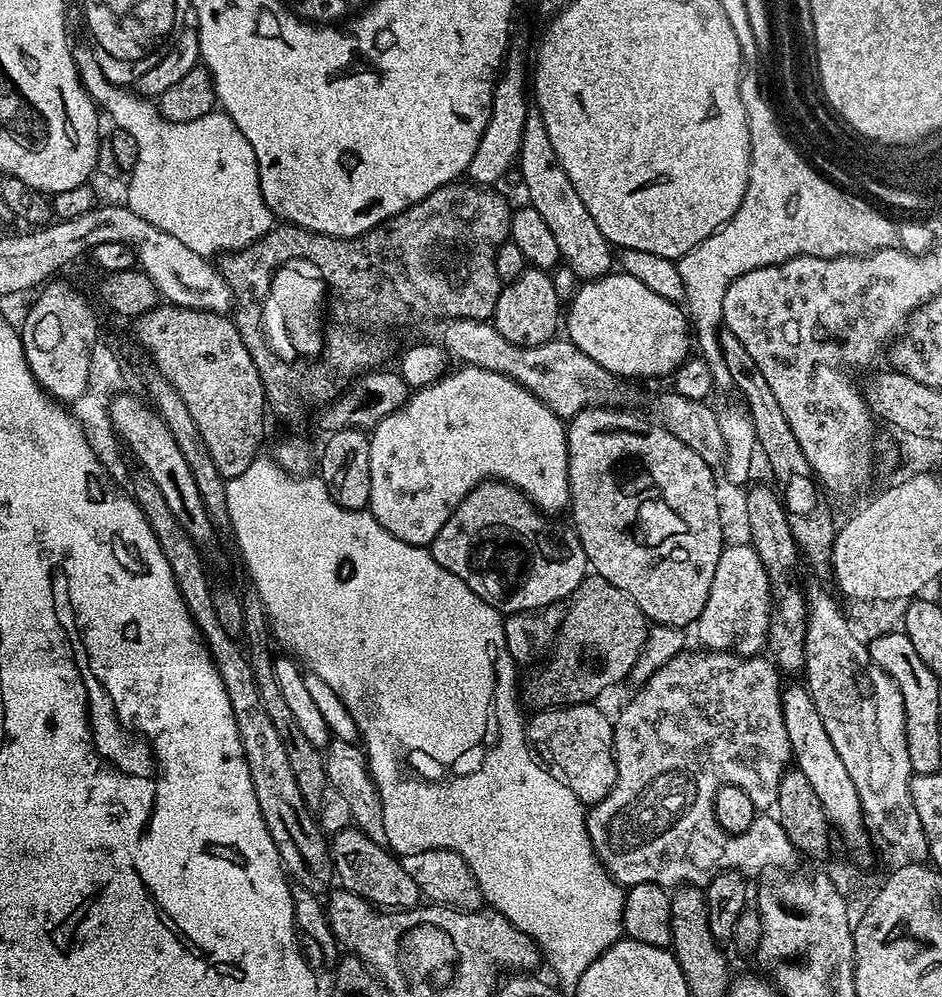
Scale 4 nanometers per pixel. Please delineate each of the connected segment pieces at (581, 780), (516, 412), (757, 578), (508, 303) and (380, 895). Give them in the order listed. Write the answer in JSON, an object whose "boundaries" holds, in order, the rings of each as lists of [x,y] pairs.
{"boundaries":[[[[596,704],[563,705],[537,711],[526,724],[526,738],[541,756],[548,756],[564,784],[574,791],[586,806],[597,804],[610,792],[617,780],[616,760],[613,758],[611,719]]],[[[460,366],[460,369],[449,371],[440,380],[435,380],[430,386],[415,389],[409,395],[408,401],[394,414],[382,418],[375,428],[371,429],[368,441],[370,442],[370,498],[368,508],[374,519],[381,524],[394,538],[398,538],[407,544],[431,545],[433,538],[446,526],[446,518],[454,514],[454,510],[466,498],[468,492],[472,492],[483,484],[485,480],[502,480],[506,484],[513,484],[518,491],[524,493],[541,513],[560,512],[570,504],[570,482],[568,481],[568,433],[566,424],[539,400],[532,392],[528,392],[517,380],[503,376],[500,372],[491,372],[485,368]]],[[[729,543],[718,558],[714,582],[710,582],[710,598],[694,625],[696,636],[705,649],[730,652],[737,656],[754,656],[765,651],[768,623],[772,617],[772,587],[762,564],[762,558],[751,543]]],[[[525,267],[518,278],[507,281],[498,294],[494,314],[490,318],[498,334],[515,344],[526,347],[545,344],[557,335],[556,327],[562,324],[562,301],[554,290],[551,275],[543,268]]],[[[349,826],[335,833],[330,840],[332,866],[339,887],[353,892],[381,910],[411,910],[421,903],[421,892],[403,869],[401,861],[379,839],[371,840],[356,826]]]]}

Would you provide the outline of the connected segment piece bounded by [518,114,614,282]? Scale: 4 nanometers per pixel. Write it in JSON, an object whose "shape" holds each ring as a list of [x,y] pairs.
{"shape":[[[529,115],[528,121],[524,123],[518,172],[519,168],[520,176],[524,179],[524,188],[528,191],[527,203],[534,210],[538,210],[546,226],[550,226],[558,242],[563,263],[576,275],[577,281],[599,280],[601,276],[609,275],[614,268],[613,245],[608,243],[602,230],[598,230],[594,218],[590,218],[590,210],[586,210],[582,198],[578,198],[578,190],[574,190],[574,182],[570,182],[566,170],[562,170],[550,146],[550,134],[546,134],[546,126],[540,121],[539,115]]]}

